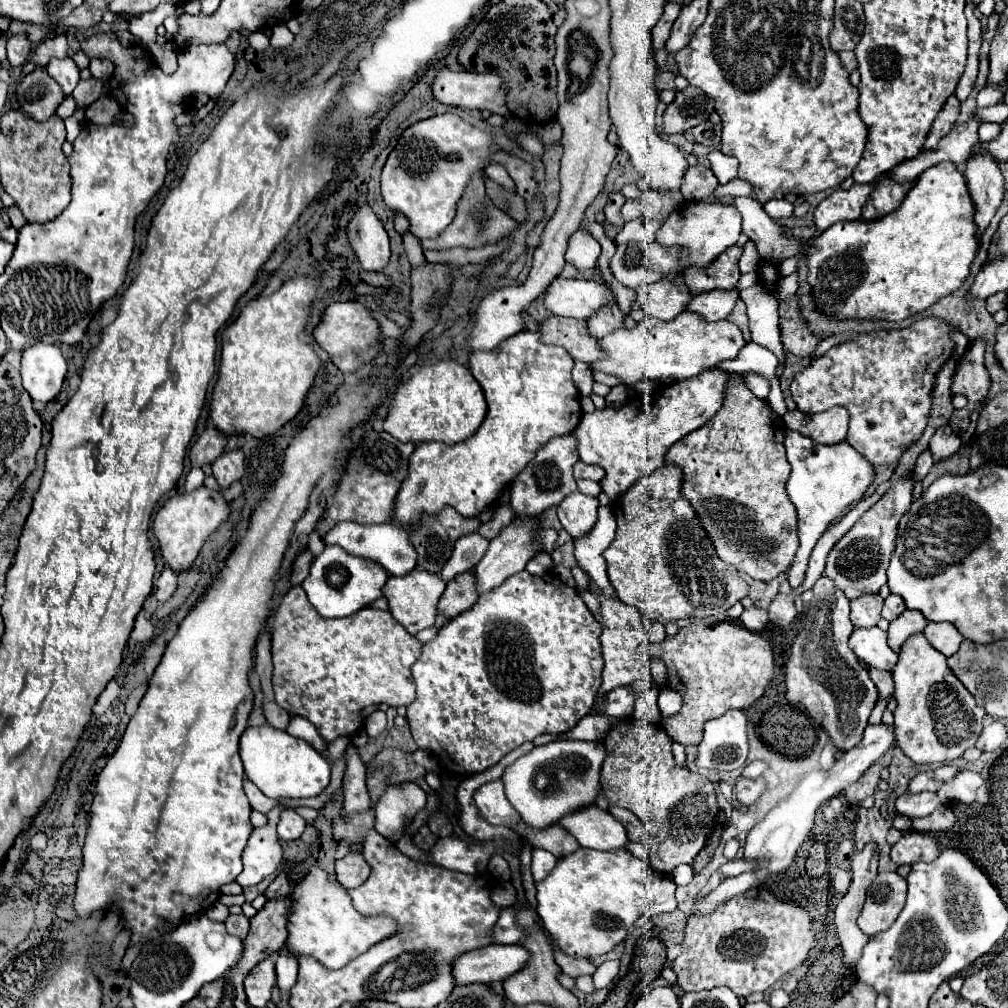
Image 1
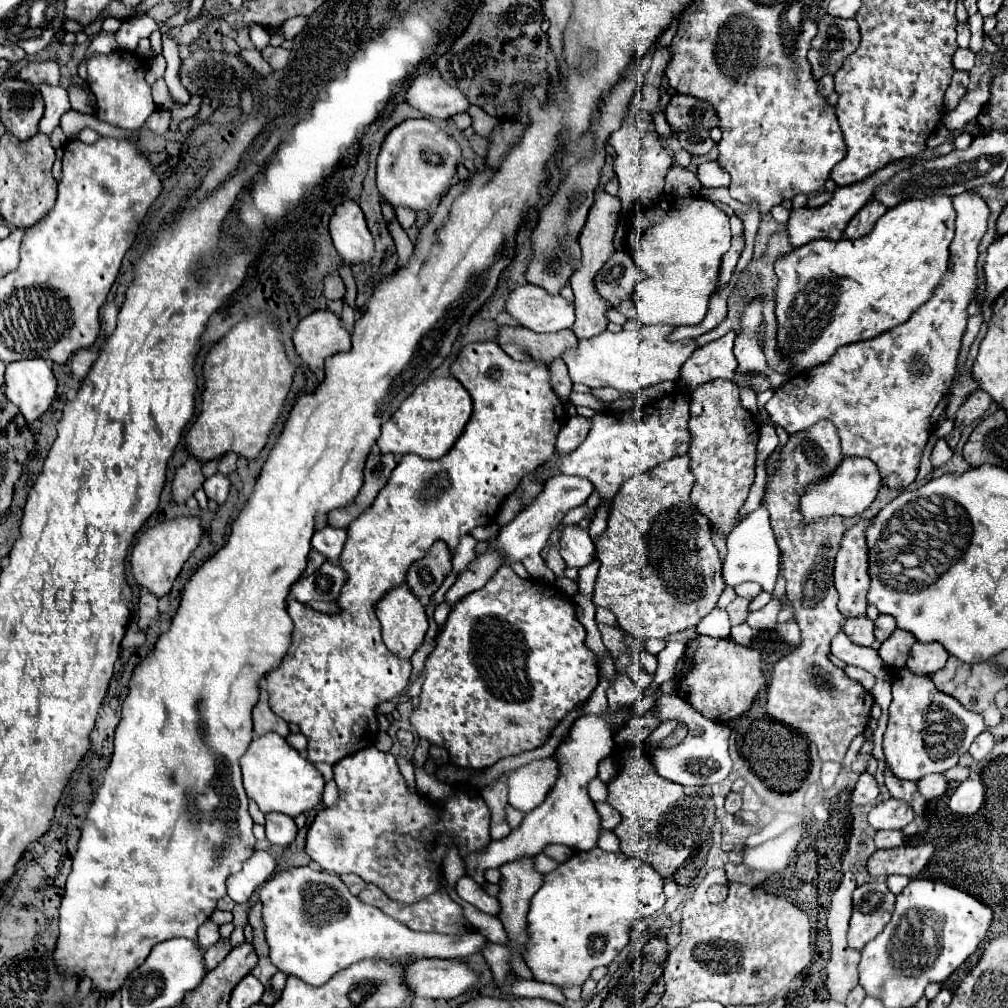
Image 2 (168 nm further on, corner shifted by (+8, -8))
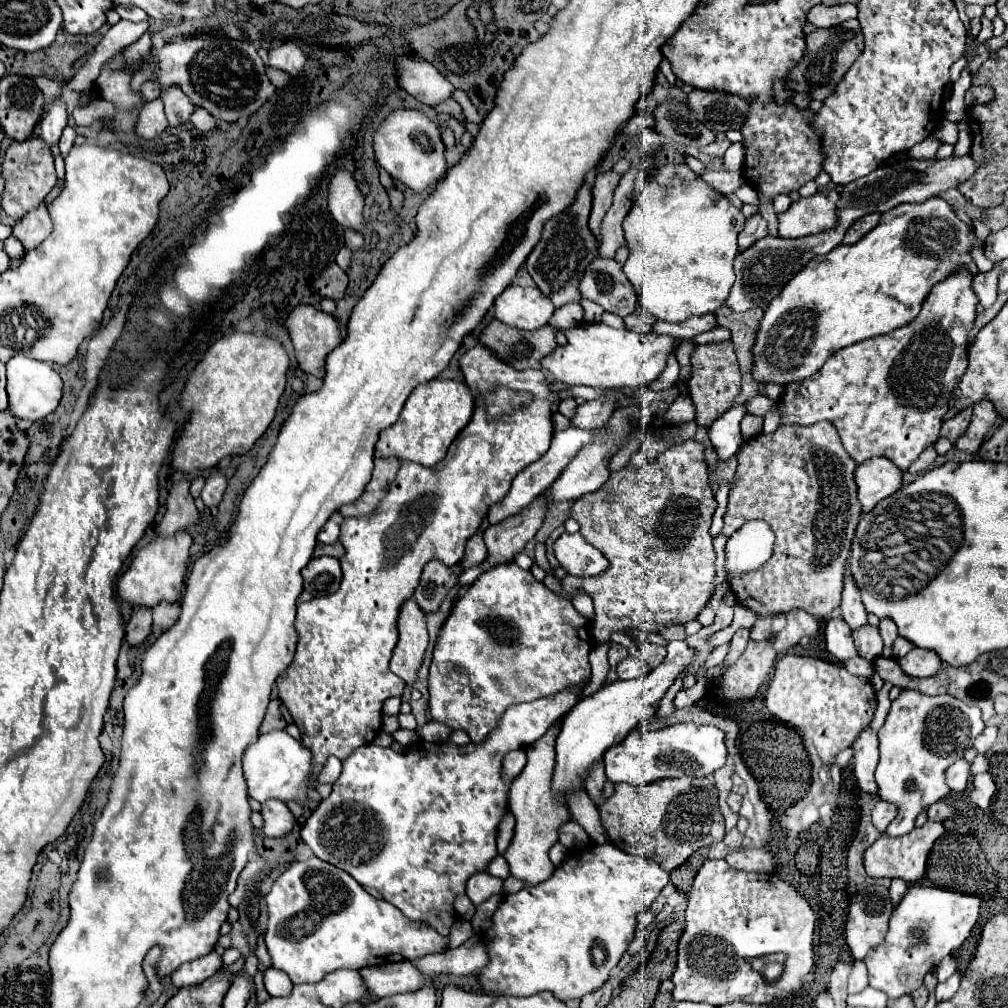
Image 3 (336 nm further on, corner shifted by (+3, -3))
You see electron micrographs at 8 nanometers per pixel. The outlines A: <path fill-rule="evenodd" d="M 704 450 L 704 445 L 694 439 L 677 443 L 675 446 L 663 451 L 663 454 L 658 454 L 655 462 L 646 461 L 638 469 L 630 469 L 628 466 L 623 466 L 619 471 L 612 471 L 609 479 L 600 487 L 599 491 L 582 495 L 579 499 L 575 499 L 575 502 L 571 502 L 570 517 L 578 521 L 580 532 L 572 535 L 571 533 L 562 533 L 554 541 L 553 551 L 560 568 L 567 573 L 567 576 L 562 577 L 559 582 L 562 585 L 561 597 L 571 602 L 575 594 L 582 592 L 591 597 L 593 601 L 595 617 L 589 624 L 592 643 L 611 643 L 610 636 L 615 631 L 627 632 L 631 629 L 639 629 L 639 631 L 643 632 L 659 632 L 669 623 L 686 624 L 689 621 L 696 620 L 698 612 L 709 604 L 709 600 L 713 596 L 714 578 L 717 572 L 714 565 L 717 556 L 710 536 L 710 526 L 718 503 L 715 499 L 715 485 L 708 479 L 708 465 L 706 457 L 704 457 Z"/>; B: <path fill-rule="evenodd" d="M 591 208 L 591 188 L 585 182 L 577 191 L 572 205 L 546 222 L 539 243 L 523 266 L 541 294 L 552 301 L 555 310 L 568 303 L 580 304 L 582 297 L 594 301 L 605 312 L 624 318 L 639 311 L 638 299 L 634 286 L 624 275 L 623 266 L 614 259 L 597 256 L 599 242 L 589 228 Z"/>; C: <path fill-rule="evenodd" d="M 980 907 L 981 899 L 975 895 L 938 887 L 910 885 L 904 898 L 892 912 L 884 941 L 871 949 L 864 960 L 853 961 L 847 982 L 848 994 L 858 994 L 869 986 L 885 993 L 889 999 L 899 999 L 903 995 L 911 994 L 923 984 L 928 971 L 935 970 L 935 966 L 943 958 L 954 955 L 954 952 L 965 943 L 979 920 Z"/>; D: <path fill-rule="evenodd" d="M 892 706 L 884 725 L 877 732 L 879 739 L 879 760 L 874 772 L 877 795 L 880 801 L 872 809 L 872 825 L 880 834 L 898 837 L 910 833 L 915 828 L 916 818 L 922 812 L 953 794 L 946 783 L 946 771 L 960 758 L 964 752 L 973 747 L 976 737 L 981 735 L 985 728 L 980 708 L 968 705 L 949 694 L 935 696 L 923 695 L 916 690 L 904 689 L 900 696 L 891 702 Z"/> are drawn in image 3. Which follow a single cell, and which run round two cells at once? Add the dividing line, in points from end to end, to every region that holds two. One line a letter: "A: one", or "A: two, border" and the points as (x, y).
A: two, border (578, 532), (605, 557), (609, 565), (602, 574), (597, 576), (581, 577), (567, 575)
B: two, border (597, 256), (583, 270), (583, 275), (578, 283), (581, 296)
C: two, border (863, 960), (866, 965), (869, 985)
D: two, border (880, 800), (889, 802), (896, 809), (895, 816), (887, 824), (885, 832)

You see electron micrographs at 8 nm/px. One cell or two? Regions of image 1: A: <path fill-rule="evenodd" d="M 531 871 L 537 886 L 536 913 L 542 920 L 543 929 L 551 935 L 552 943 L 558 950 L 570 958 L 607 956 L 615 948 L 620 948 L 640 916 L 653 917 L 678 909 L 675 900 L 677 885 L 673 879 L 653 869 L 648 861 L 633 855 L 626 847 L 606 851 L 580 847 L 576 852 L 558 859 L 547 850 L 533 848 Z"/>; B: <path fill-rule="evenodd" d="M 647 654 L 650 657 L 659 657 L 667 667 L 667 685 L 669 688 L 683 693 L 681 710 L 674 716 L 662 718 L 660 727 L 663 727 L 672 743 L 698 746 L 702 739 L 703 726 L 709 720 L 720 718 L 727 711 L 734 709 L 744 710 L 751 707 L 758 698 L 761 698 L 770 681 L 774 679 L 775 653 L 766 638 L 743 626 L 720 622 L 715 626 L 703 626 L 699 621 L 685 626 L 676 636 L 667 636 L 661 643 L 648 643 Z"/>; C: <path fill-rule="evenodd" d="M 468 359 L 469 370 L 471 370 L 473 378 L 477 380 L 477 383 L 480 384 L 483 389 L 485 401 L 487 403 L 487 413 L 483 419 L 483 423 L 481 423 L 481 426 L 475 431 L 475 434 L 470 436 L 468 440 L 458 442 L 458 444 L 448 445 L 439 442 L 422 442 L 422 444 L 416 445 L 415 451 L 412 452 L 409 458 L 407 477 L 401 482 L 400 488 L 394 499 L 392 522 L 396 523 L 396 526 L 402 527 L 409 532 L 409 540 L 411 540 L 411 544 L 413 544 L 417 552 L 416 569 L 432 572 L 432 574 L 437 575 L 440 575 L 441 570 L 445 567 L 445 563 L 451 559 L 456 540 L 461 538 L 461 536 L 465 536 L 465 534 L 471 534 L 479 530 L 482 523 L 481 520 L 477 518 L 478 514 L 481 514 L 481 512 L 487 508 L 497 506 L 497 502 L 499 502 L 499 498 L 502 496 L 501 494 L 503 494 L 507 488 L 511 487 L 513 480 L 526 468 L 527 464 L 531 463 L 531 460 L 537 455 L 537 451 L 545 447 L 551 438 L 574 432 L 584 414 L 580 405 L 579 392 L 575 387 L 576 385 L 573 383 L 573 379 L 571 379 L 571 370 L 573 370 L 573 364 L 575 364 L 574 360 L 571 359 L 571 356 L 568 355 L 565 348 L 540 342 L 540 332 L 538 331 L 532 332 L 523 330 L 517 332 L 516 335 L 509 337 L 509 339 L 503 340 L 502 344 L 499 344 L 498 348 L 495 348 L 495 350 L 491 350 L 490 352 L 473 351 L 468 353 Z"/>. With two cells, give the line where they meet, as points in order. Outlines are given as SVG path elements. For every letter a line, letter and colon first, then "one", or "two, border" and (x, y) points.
A: two, border (558, 859), (548, 874), (536, 883)
B: one
C: two, border (476, 517), (465, 517), (451, 506), (446, 506), (435, 515), (429, 514), (409, 532)

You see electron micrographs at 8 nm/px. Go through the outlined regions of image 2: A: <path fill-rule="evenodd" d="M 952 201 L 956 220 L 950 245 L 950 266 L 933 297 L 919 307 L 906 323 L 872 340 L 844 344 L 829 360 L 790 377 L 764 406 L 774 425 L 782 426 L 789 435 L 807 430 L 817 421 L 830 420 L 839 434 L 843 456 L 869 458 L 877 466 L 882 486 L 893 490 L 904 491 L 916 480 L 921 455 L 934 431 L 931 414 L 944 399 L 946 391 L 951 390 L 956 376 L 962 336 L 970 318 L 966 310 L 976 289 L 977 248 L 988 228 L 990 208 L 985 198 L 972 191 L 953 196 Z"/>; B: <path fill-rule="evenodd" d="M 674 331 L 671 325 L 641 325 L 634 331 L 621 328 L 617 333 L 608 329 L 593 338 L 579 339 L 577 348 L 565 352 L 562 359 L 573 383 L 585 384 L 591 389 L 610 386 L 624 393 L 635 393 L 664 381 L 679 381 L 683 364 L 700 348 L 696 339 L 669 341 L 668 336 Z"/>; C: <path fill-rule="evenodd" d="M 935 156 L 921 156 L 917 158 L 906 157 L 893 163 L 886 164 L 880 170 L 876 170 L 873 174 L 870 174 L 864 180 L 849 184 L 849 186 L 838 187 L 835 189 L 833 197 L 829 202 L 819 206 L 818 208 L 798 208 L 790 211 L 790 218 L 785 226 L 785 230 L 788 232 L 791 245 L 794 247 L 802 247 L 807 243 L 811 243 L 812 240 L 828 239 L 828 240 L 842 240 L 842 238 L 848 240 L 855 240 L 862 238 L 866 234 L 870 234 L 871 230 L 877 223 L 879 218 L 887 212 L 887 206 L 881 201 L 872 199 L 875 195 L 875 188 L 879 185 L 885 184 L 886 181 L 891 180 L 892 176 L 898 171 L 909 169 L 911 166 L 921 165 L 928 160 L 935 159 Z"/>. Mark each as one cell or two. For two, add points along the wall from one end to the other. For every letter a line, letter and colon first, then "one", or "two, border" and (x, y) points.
A: one
B: one
C: two, border (872, 199), (848, 222), (842, 237)

